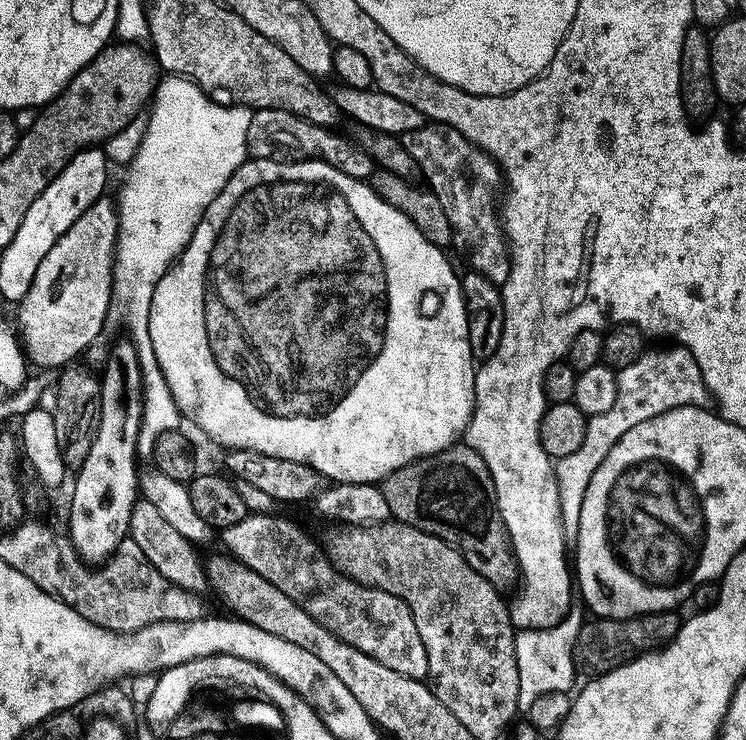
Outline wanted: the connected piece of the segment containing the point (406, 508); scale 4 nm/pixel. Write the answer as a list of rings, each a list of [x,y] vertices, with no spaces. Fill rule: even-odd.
[[[454,443],[433,456],[424,456],[394,470],[384,477],[382,491],[393,521],[442,538],[451,548],[459,550],[470,567],[491,584],[503,586],[515,579],[515,561],[496,508],[490,470],[467,443]]]

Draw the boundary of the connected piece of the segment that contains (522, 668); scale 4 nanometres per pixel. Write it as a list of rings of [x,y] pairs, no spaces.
[[[579,607],[569,608],[564,617],[549,628],[520,630],[515,633],[516,662],[518,664],[518,709],[527,710],[546,694],[555,692],[571,693],[572,679],[578,676],[576,661],[572,659],[572,651],[576,645],[578,634],[582,630],[580,624],[585,613]]]

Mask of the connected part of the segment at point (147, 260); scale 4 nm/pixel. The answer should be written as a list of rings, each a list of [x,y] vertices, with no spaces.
[[[165,75],[157,83],[154,99],[151,101],[152,113],[148,116],[148,125],[144,128],[144,137],[136,148],[136,157],[128,168],[128,177],[124,180],[124,189],[118,195],[118,215],[120,230],[115,259],[128,271],[128,280],[132,285],[128,288],[128,326],[132,330],[130,339],[136,346],[140,374],[142,377],[142,395],[144,413],[140,419],[136,451],[141,457],[151,457],[154,446],[167,432],[177,431],[182,417],[174,398],[170,394],[170,386],[166,386],[166,378],[158,366],[158,358],[154,358],[154,346],[150,346],[150,302],[154,298],[154,290],[158,282],[167,274],[168,269],[176,263],[176,257],[183,252],[204,211],[214,202],[214,198],[226,186],[229,178],[244,165],[248,155],[248,127],[252,112],[247,107],[231,108],[228,104],[219,104],[211,100],[209,93],[200,85],[185,76]]]

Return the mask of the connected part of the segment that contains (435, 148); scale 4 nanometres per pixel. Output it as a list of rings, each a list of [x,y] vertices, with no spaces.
[[[427,122],[423,128],[410,130],[402,136],[402,143],[406,151],[410,154],[413,165],[425,176],[427,187],[437,196],[442,204],[442,209],[450,220],[453,230],[453,240],[455,250],[461,252],[468,259],[467,267],[473,272],[482,274],[490,278],[497,286],[502,286],[508,280],[508,275],[512,269],[512,257],[510,255],[510,245],[505,237],[502,227],[502,220],[496,216],[479,200],[476,196],[492,196],[496,192],[496,187],[501,187],[502,173],[495,160],[488,153],[483,152],[476,144],[470,143],[458,130],[454,130],[448,124],[438,124]]]

